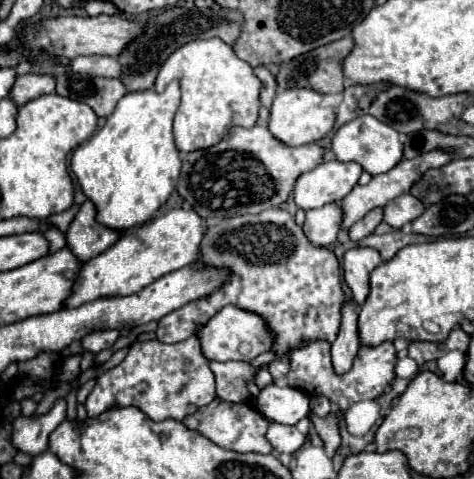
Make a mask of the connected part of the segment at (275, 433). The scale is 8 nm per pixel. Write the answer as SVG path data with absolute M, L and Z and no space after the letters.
M271 423L267 429L267 441L273 445L273 449L279 449L283 453L293 453L305 443L305 435L299 433L291 425L281 425L281 423Z

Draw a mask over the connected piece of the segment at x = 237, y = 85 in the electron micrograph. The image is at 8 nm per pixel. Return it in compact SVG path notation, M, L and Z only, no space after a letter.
M199 39L179 47L163 63L155 81L155 91L163 91L173 79L177 79L181 85L181 105L173 121L173 137L181 153L209 149L211 145L219 143L223 135L235 125L255 125L261 83L253 75L251 65L241 61L221 39Z

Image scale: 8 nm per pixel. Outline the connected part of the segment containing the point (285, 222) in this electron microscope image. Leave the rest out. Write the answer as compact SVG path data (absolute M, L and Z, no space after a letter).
M271 207L257 215L221 219L209 225L199 247L197 263L203 267L225 265L229 269L227 281L209 297L195 299L165 315L155 331L159 341L179 343L189 339L197 325L205 325L209 317L213 317L225 305L235 305L243 311L259 315L273 333L271 351L277 355L277 359L273 359L267 367L273 383L279 383L281 379L285 381L287 371L291 369L289 357L303 343L335 341L343 305L339 261L329 249L313 247L287 211Z

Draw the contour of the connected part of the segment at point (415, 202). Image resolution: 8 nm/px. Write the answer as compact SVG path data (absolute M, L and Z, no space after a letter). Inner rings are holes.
M409 193L399 195L397 199L393 199L391 203L387 203L383 207L383 221L387 225L391 225L393 229L399 229L405 223L411 223L413 219L417 219L423 213L423 203L419 199L415 199Z

